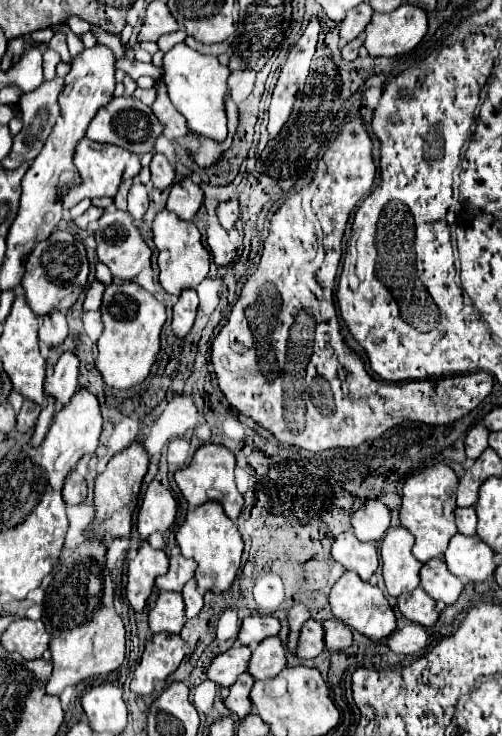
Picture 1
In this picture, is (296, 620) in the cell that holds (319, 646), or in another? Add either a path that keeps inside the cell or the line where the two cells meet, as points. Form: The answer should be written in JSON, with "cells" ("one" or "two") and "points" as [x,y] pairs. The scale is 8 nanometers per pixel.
{"cells":"two","points":[[295,653],[298,648],[299,636],[301,635],[303,624],[305,624],[305,622],[307,622],[309,618],[312,618]]}

